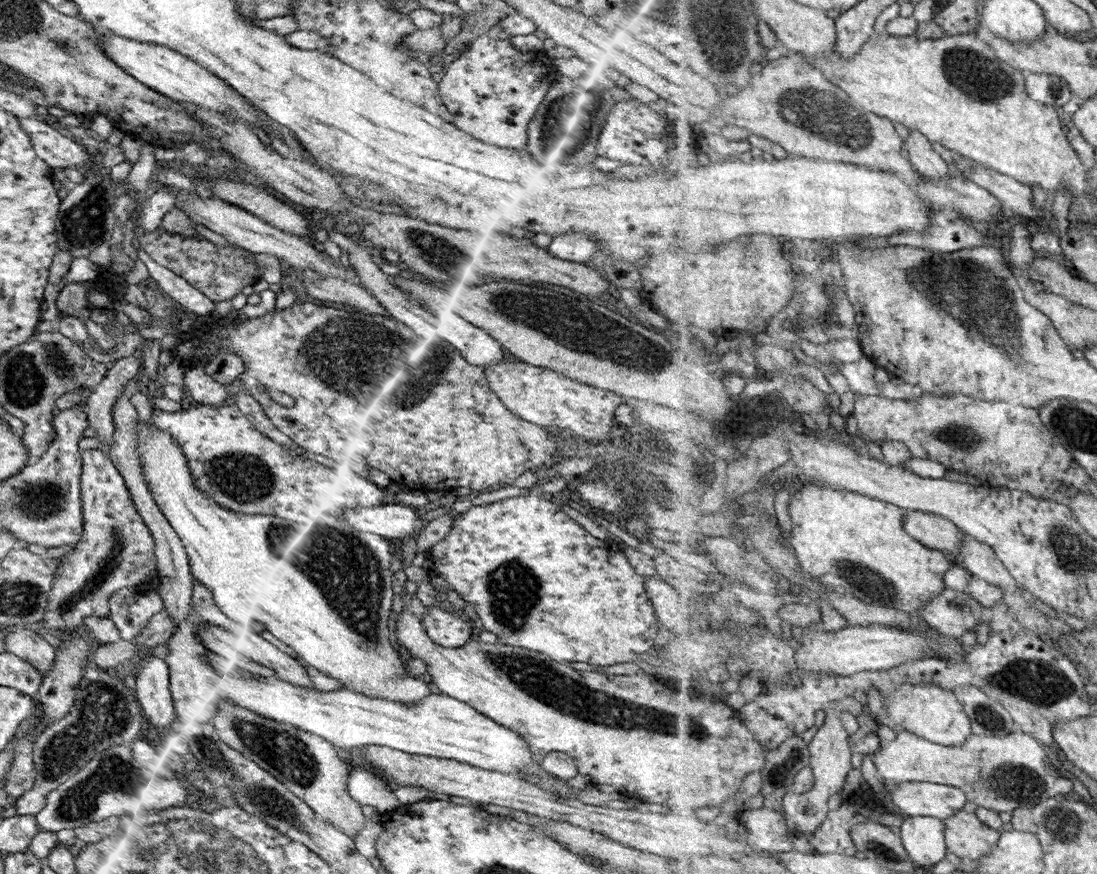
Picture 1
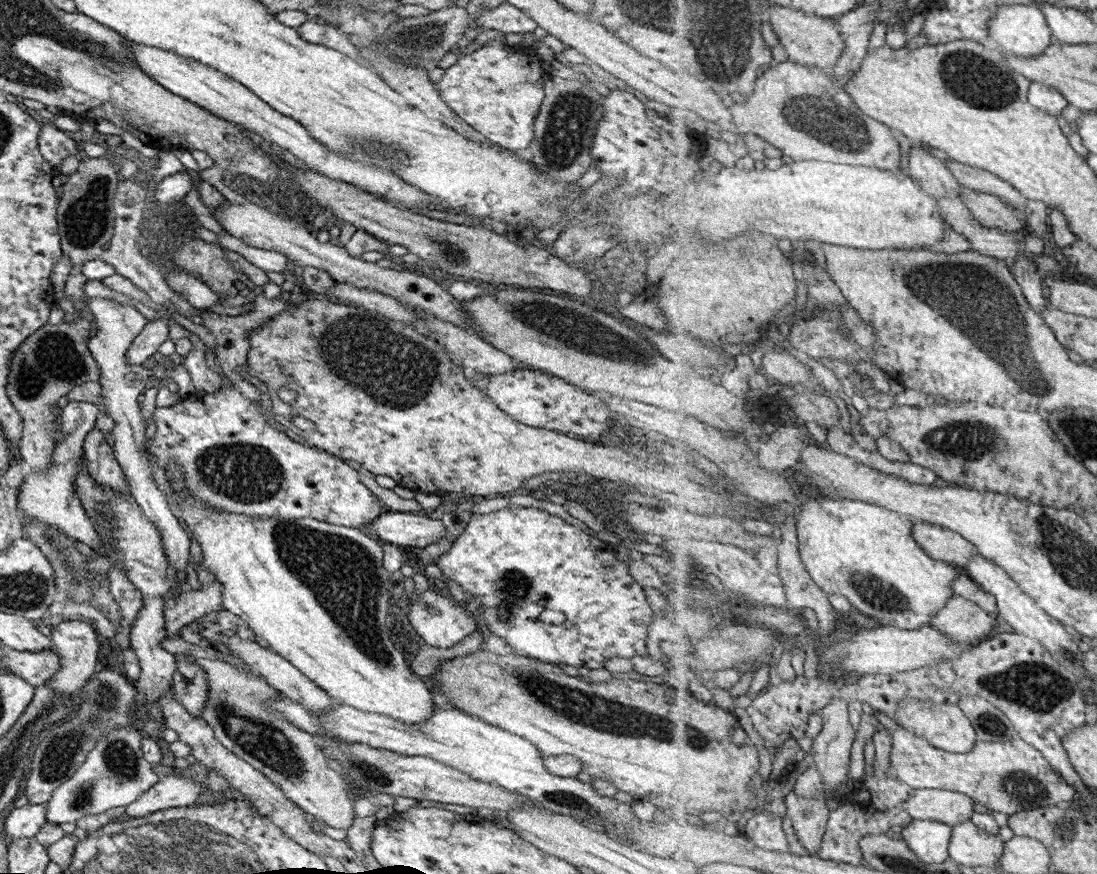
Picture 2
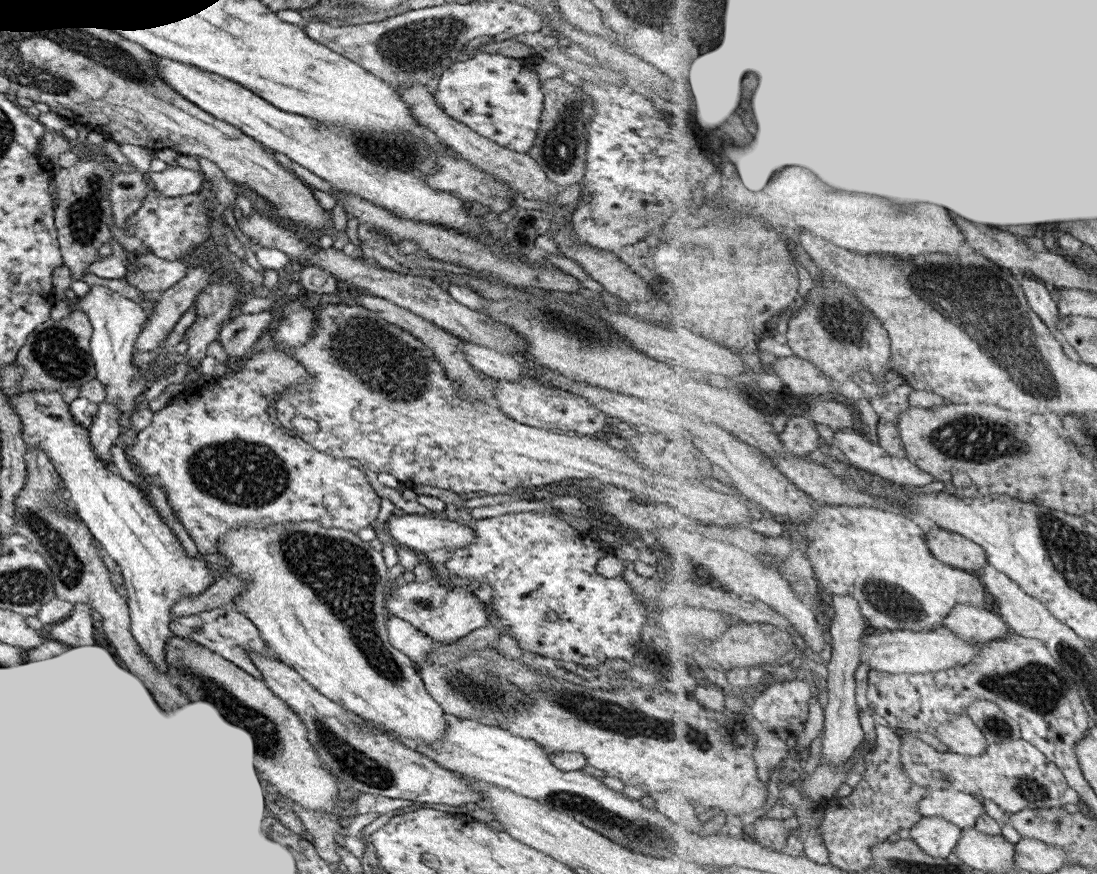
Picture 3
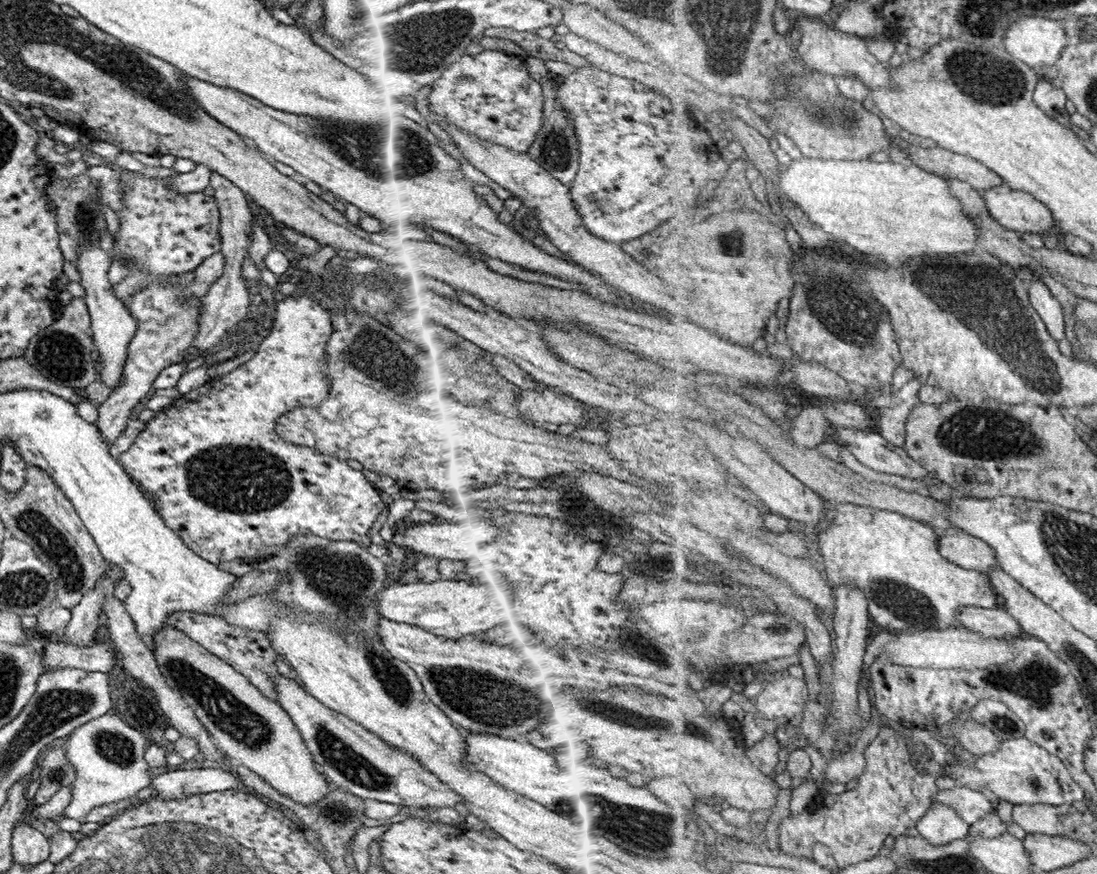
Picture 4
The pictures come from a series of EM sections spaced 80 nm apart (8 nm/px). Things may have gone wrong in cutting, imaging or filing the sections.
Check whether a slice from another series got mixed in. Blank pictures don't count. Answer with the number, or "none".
none

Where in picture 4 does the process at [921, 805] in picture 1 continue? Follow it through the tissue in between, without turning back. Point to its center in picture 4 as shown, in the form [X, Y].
[974, 805]

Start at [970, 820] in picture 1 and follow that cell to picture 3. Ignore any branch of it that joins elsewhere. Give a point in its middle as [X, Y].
[994, 854]

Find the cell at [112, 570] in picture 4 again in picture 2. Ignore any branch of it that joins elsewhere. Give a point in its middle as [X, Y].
[75, 642]

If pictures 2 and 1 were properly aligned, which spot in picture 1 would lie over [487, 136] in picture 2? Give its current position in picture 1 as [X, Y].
[484, 141]

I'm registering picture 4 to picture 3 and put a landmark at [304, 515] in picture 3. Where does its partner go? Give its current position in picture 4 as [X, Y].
[305, 520]

